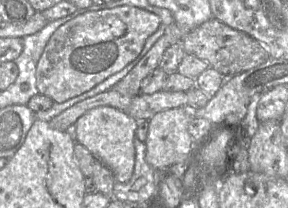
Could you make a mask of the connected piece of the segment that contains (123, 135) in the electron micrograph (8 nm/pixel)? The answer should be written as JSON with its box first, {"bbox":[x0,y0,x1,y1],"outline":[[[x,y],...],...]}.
{"bbox":[74,106,137,183],"outline":[[[100,106],[88,110],[75,122],[74,134],[78,143],[112,171],[116,181],[124,183],[130,180],[134,171],[137,127],[137,121],[127,112],[111,106]]]}

